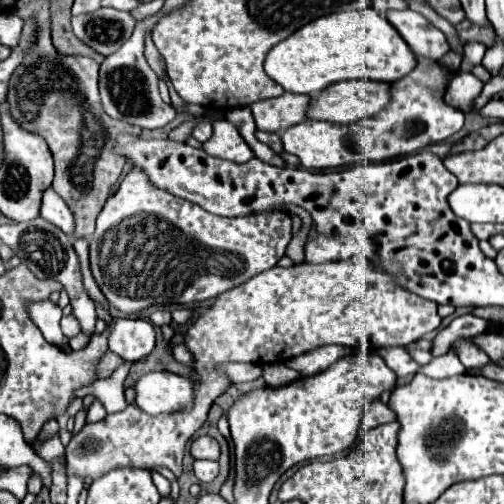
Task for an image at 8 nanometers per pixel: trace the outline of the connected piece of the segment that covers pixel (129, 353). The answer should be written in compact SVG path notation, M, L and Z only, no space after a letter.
M115 319L109 337L109 351L121 355L125 361L137 361L155 349L155 337L155 327L147 319Z

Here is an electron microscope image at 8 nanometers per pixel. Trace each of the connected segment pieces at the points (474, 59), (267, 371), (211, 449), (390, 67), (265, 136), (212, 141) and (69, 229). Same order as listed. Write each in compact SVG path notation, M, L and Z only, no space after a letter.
M469 42L464 45L464 51L465 57L461 63L460 69L470 72L473 65L481 63L486 52L486 47L479 42Z
M285 363L263 365L263 379L269 387L283 387L283 385L287 385L299 377L301 375L297 371L291 371L291 367L287 367Z
M205 435L205 437L197 437L193 443L191 443L191 455L195 459L213 459L217 461L219 455L221 455L221 449L219 449L219 443Z
M375 9L337 11L319 17L273 47L265 59L265 73L289 93L319 95L325 87L347 79L375 79L395 83L417 67L417 57L397 29Z
M255 131L255 137L261 141L261 143L267 143L275 153L283 153L283 143L281 143L281 137L277 133L265 133L265 131Z
M227 119L213 121L213 135L203 143L203 149L213 157L229 159L235 163L245 163L249 157L255 157L239 131Z
M49 187L43 193L43 203L41 203L41 217L49 223L53 223L55 227L59 227L65 235L73 237L75 233L75 219L71 209L67 207L67 203Z

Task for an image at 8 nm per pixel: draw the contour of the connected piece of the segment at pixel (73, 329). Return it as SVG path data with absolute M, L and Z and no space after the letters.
M73 315L61 319L61 329L63 329L63 335L65 335L65 337L75 337L75 335L81 333L79 321L77 321Z

